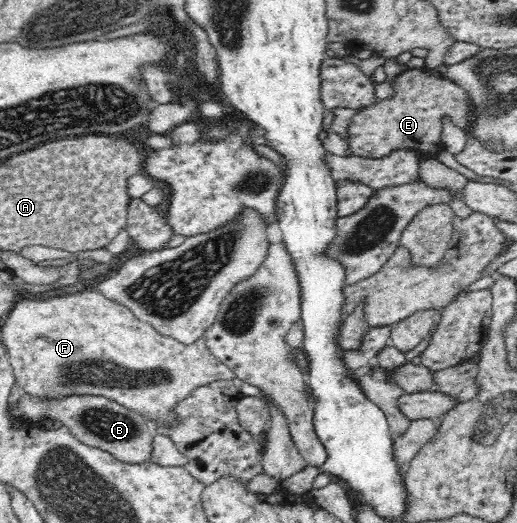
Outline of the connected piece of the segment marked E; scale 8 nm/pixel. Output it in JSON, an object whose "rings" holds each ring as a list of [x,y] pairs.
{"rings":[[[430,68],[408,69],[395,80],[396,94],[390,100],[384,100],[376,106],[359,109],[350,120],[346,129],[347,142],[355,156],[380,159],[389,156],[398,150],[418,151],[426,163],[433,163],[433,157],[444,149],[440,140],[440,129],[445,117],[450,117],[454,125],[468,134],[468,128],[473,122],[469,95],[451,79],[451,76],[442,77]]]}

